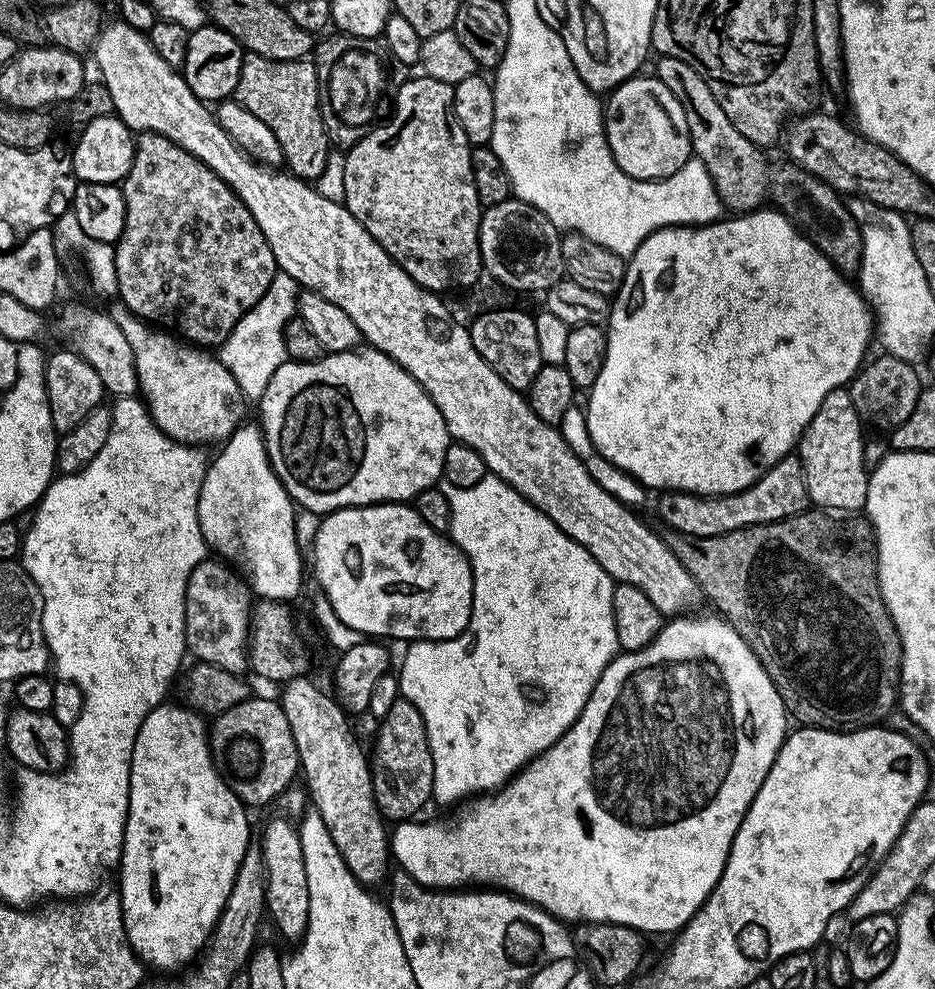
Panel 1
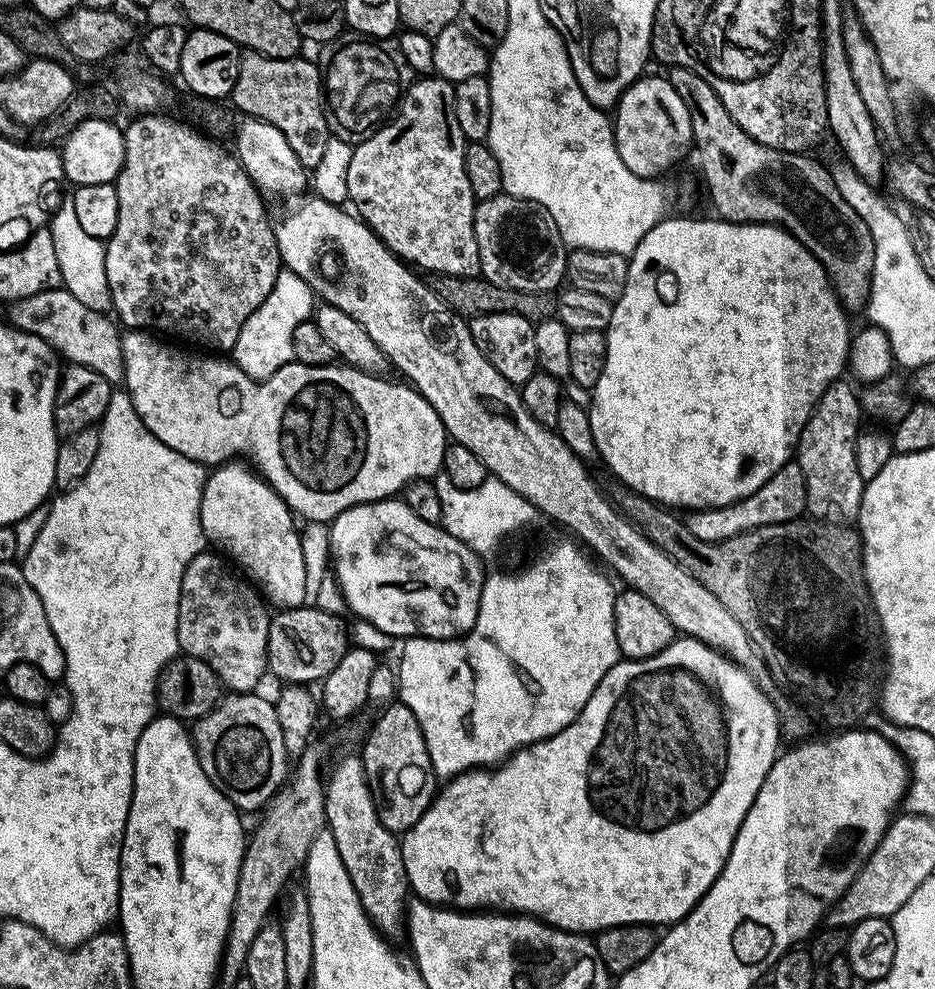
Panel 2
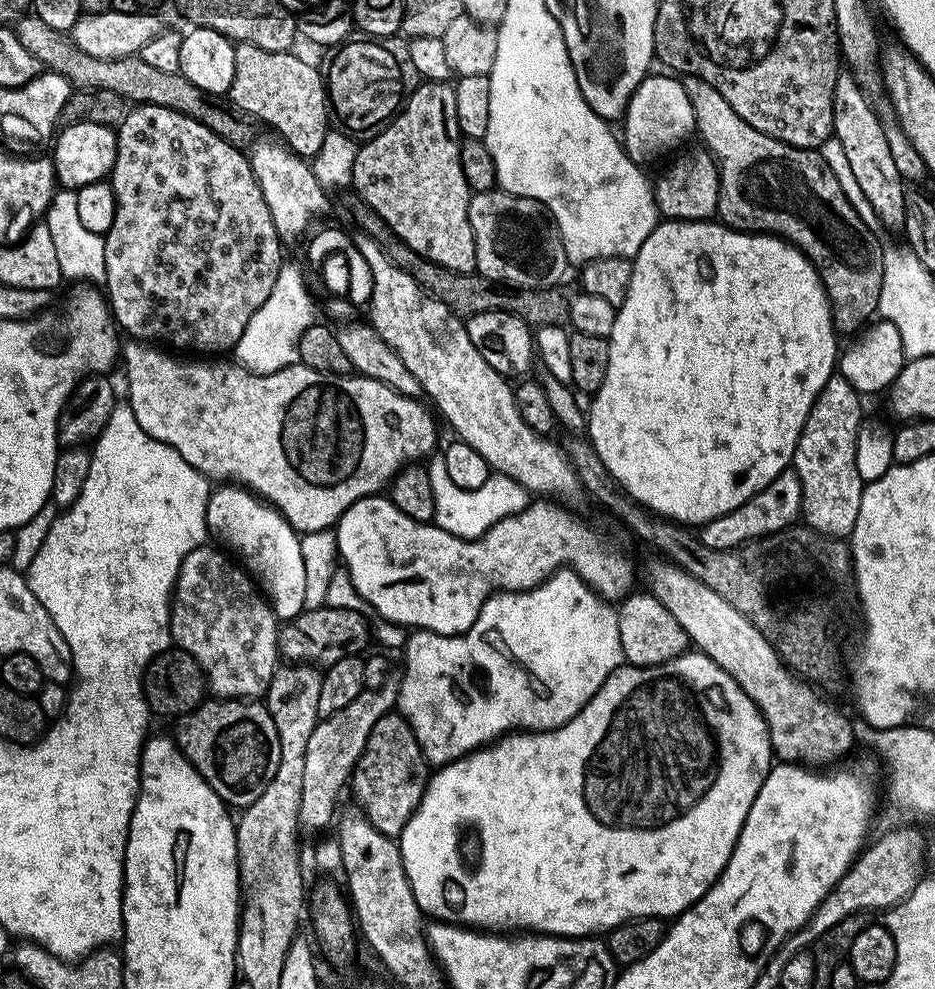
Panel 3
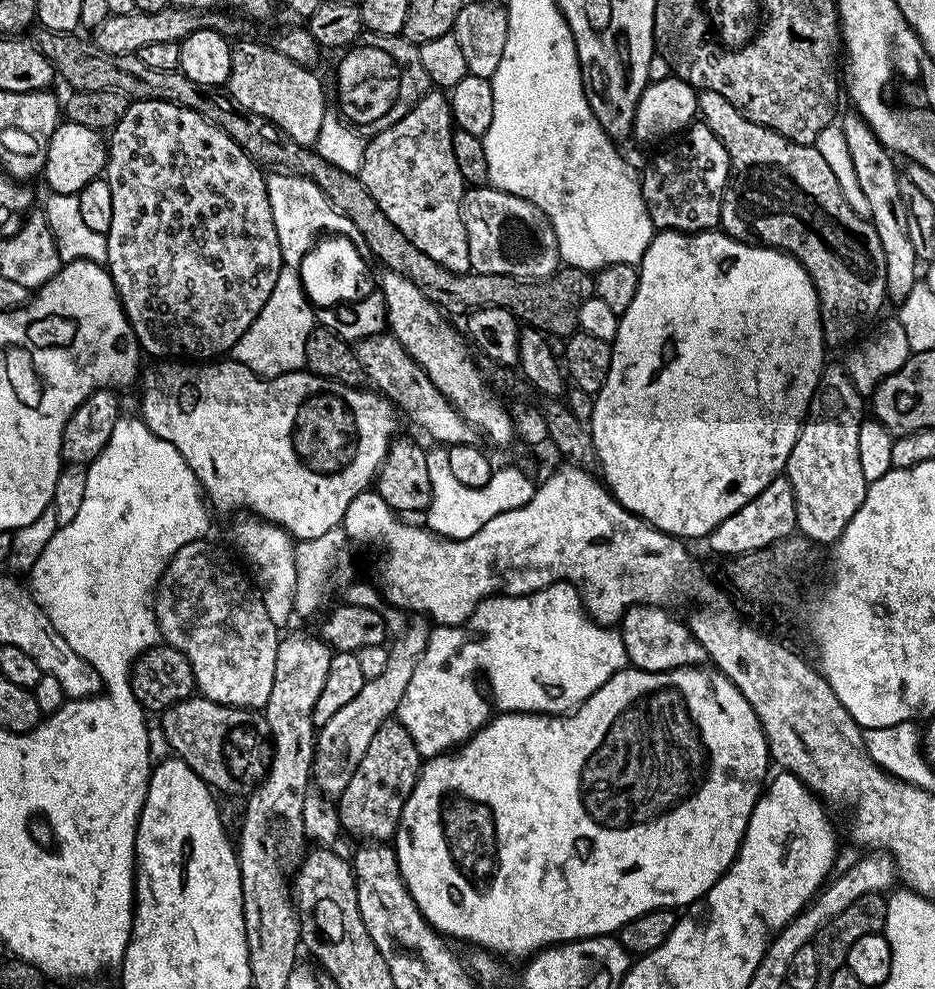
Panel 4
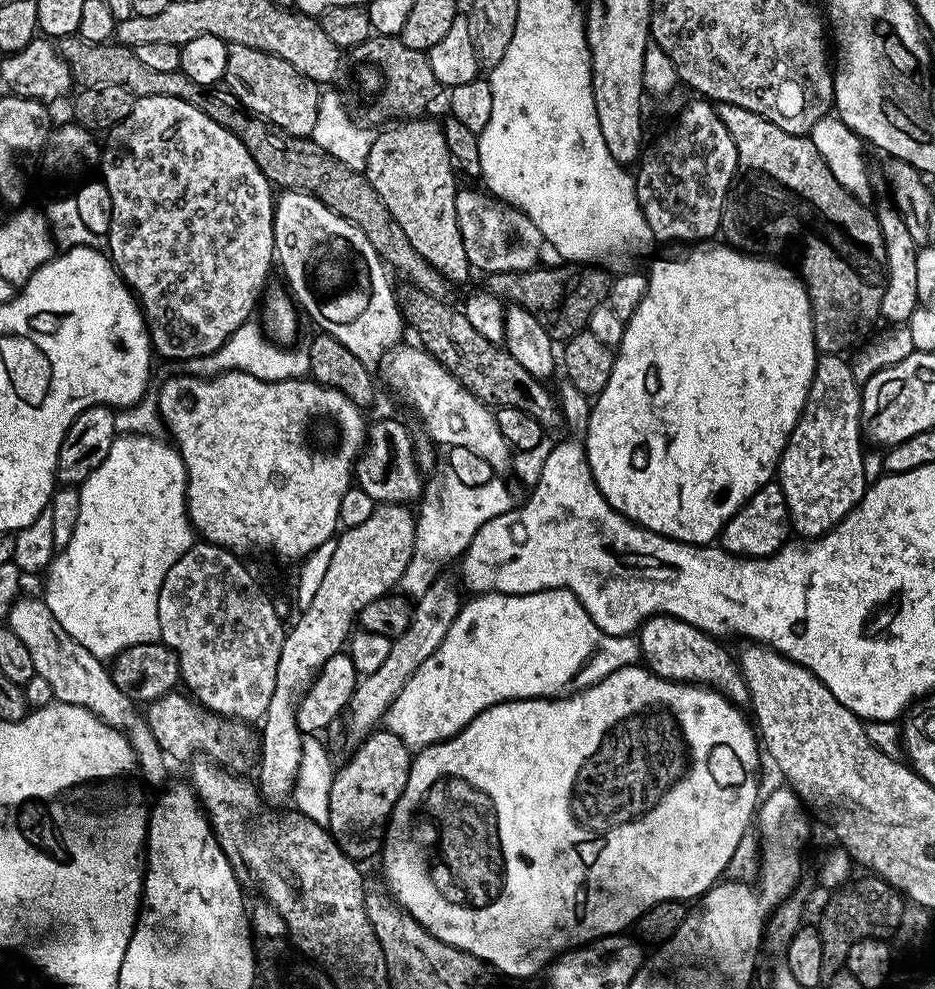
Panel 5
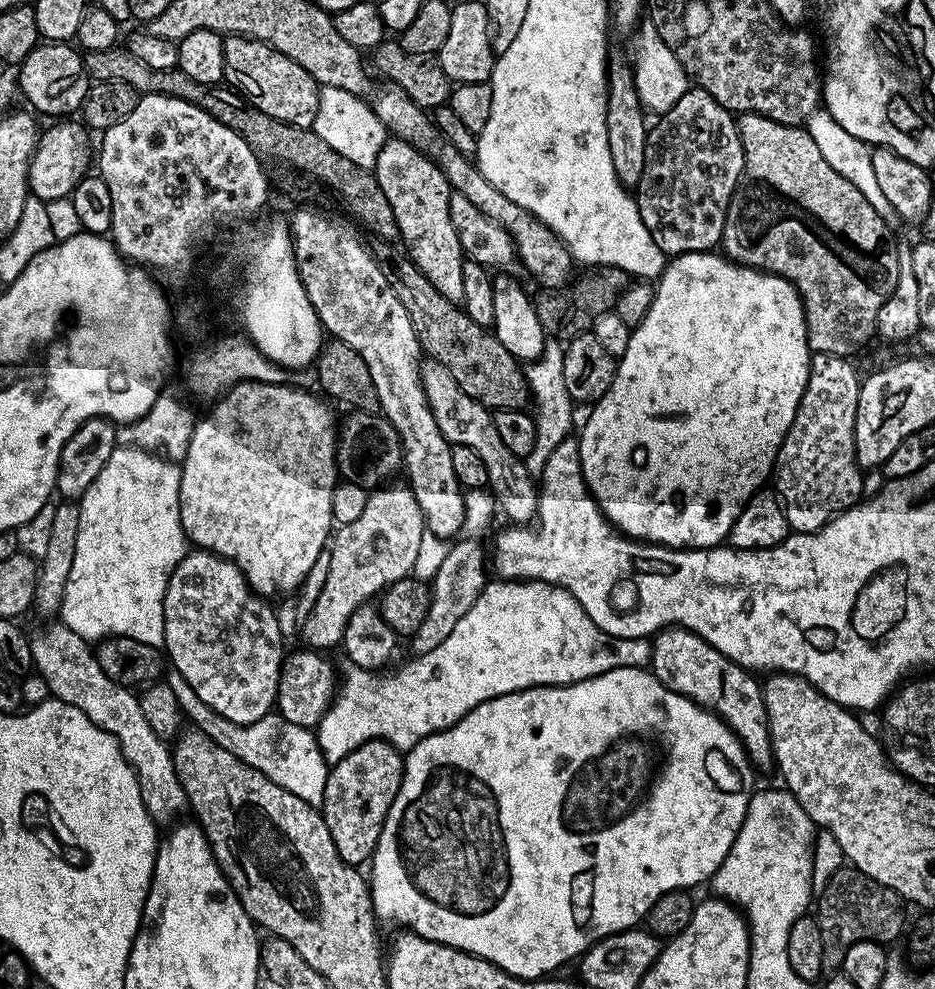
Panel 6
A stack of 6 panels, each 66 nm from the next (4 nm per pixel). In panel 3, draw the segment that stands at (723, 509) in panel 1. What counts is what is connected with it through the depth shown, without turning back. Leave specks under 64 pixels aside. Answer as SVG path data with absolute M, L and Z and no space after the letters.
M786 470L774 478L754 498L742 502L738 510L730 510L730 514L722 514L722 518L714 518L699 529L700 540L710 546L710 550L730 550L742 546L751 540L769 536L775 532L783 532L791 528L801 519L802 482L795 470Z

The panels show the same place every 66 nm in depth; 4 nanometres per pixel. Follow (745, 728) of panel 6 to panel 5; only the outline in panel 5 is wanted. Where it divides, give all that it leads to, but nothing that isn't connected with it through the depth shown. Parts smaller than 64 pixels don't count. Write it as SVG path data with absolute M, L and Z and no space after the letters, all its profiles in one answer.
M652 616L640 625L638 643L643 663L655 676L715 688L737 706L749 703L748 687L733 653L731 656L719 639L690 626L690 622L682 622L676 616Z

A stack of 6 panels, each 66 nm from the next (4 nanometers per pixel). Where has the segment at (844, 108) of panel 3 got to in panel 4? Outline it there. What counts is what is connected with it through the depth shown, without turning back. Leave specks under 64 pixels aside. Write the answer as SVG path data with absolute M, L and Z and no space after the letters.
M855 111L839 117L838 123L842 134L846 134L846 148L850 150L850 160L854 162L854 174L858 177L858 186L862 194L866 194L866 202L870 205L870 214L874 230L878 230L878 242L882 242L882 254L886 254L886 282L888 283L888 296L893 301L905 300L910 290L918 282L916 264L918 258L914 254L914 246L910 239L910 218L906 215L906 202L902 202L900 182L901 173L898 164L894 161L893 153L885 148L884 144L870 130L870 126Z

